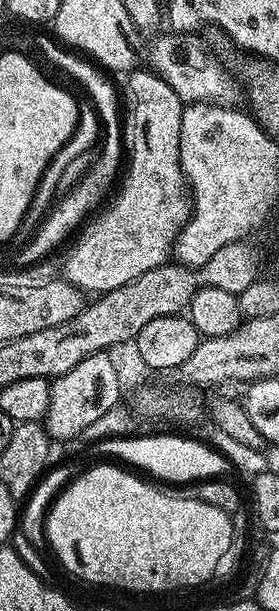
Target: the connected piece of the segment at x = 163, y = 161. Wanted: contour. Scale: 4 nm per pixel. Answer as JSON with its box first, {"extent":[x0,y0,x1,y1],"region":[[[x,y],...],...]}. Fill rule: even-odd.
{"extent":[65,72,193,295],"region":[[[132,72],[128,76],[132,77],[128,79],[123,95],[121,94],[121,101],[125,106],[122,114],[125,172],[113,197],[115,205],[108,204],[107,213],[100,212],[86,222],[85,228],[78,234],[79,242],[76,243],[75,250],[67,257],[65,279],[91,295],[113,291],[137,279],[137,275],[153,271],[153,267],[168,264],[175,242],[179,240],[179,233],[186,228],[193,216],[193,194],[181,167],[181,119],[185,103],[177,95],[177,91],[173,91],[173,87],[169,87],[169,83],[165,83],[155,73],[139,72]]]}

